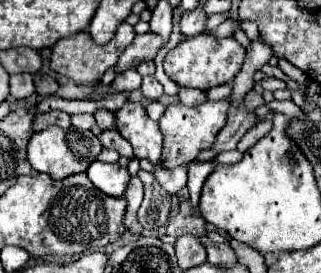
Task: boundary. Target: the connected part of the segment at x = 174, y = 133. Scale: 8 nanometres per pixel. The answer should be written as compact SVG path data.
M228 100L220 102L210 102L210 108L206 112L200 112L200 106L188 108L180 102L174 102L168 106L164 116L160 118L160 128L164 132L164 154L162 154L162 168L176 168L190 164L192 160L198 158L202 150L212 148L218 132L226 124L228 116Z

